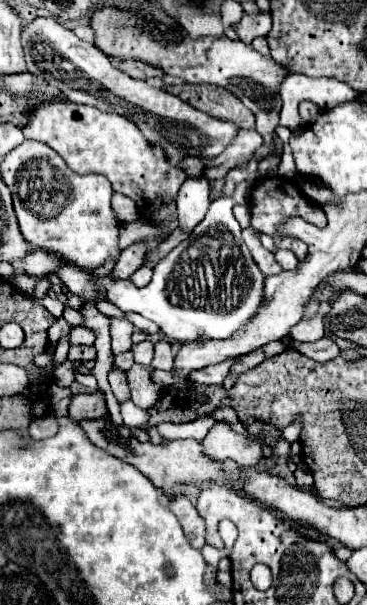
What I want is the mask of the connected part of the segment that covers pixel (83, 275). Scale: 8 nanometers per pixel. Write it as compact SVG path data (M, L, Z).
M243 181L237 185L231 196L223 196L213 201L205 219L195 227L189 239L185 239L179 247L175 247L167 257L163 257L155 265L153 279L147 287L135 287L131 279L113 279L111 273L105 277L95 277L91 269L85 269L79 265L61 265L49 275L59 277L59 281L69 289L69 293L83 299L83 303L91 303L103 295L105 301L113 303L121 311L143 315L145 319L157 323L171 341L187 343L187 341L195 341L203 337L205 339L227 339L229 335L233 335L233 331L239 331L253 317L253 311L257 311L257 303L261 303L261 295L263 295L261 287L265 283L265 275L255 265L245 241L241 239L241 227L232 212L236 204L247 204L247 190L248 184Z

